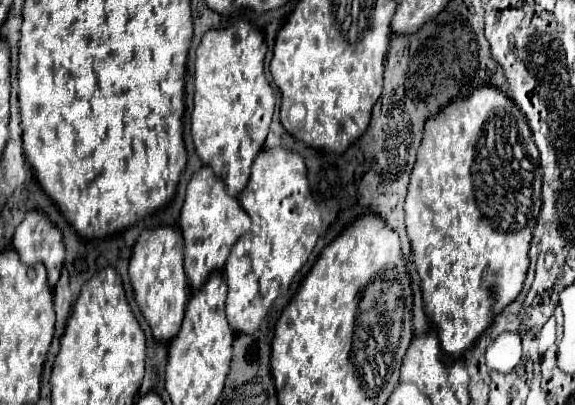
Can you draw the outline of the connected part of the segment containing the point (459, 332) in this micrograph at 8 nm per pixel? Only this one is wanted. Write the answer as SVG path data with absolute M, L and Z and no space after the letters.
M482 83L466 99L462 99L462 101L454 99L442 111L438 111L430 119L426 119L424 137L422 137L422 143L420 143L420 149L418 149L414 169L410 173L410 187L408 187L408 197L406 197L406 203L404 203L404 215L406 215L408 239L412 243L412 257L414 257L414 263L416 263L418 275L420 275L420 283L422 283L420 287L422 287L422 297L424 297L424 309L426 309L428 319L436 327L442 351L446 351L450 355L450 359L462 357L464 351L470 345L474 345L474 341L480 337L480 333L494 321L494 317L508 303L512 303L518 297L522 283L524 283L524 277L526 277L526 269L528 269L528 247L530 247L530 239L532 239L532 229L538 221L538 213L540 213L540 207L542 207L540 187L542 187L540 157L538 157L538 149L534 145L534 139L532 139L528 119L516 107L516 103L494 83Z

